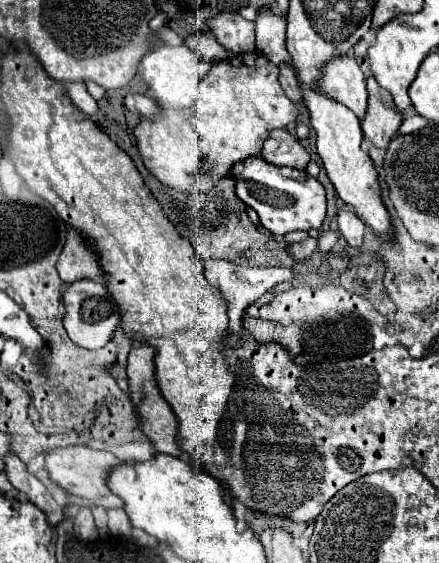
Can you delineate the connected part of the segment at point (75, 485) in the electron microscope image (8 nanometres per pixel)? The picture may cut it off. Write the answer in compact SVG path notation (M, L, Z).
M68 445L68 447L58 447L52 451L44 453L46 457L46 471L54 483L58 483L62 489L68 493L80 497L88 505L98 505L104 509L112 507L124 507L122 501L106 487L106 475L112 465L118 465L118 459L108 453L108 451L96 451L84 445Z

